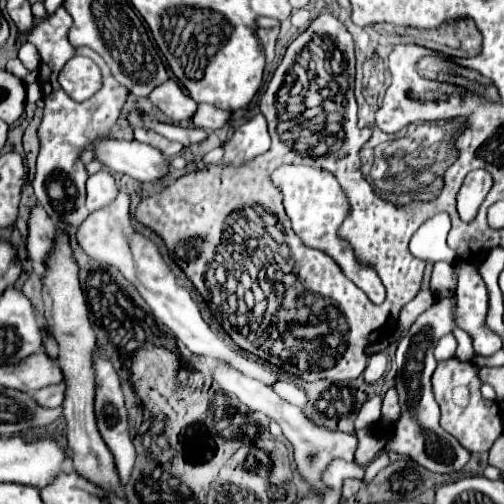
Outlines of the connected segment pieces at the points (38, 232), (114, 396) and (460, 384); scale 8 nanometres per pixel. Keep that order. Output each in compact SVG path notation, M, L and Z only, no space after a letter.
M33 205L27 219L27 251L31 261L41 267L55 237L55 225L43 207Z
M97 357L93 367L95 367L95 379L97 379L97 391L95 391L97 427L99 427L103 441L107 443L111 455L113 455L115 469L119 473L119 481L121 481L121 485L125 485L131 479L137 453L135 453L135 447L129 439L129 419L127 419L127 407L125 407L125 401L123 401L123 391L121 391L121 385L119 385L119 377L117 377L117 373L115 373L115 369L109 361Z
M447 359L439 361L437 369L433 373L433 385L435 385L435 397L443 403L441 411L441 427L451 433L465 449L471 453L483 453L489 451L495 439L503 433L503 421L501 411L495 401L483 399L479 387L481 381L477 379L475 365L473 363L461 363L459 359Z

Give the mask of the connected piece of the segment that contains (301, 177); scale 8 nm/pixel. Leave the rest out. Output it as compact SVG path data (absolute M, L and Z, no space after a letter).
M285 165L285 167L279 167L273 173L273 181L283 191L285 211L291 219L293 231L301 237L301 241L307 247L313 247L313 249L319 249L319 251L327 253L341 267L343 275L349 275L349 279L357 287L361 287L373 303L381 304L386 296L386 290L381 279L375 275L375 271L369 271L369 267L359 265L349 255L351 247L337 237L337 229L339 229L341 221L347 215L347 201L343 197L343 191L341 191L337 179L329 171L323 171L323 169L305 167L305 165Z

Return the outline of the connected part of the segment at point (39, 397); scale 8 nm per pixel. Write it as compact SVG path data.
M65 383L35 391L33 399L35 399L35 403L39 403L39 407L59 407L63 401L63 393L65 393Z

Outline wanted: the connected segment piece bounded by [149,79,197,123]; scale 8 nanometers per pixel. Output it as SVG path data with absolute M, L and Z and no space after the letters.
M173 79L155 87L155 91L151 91L149 95L149 101L157 105L173 123L189 121L197 109L197 103L189 95L185 95Z

